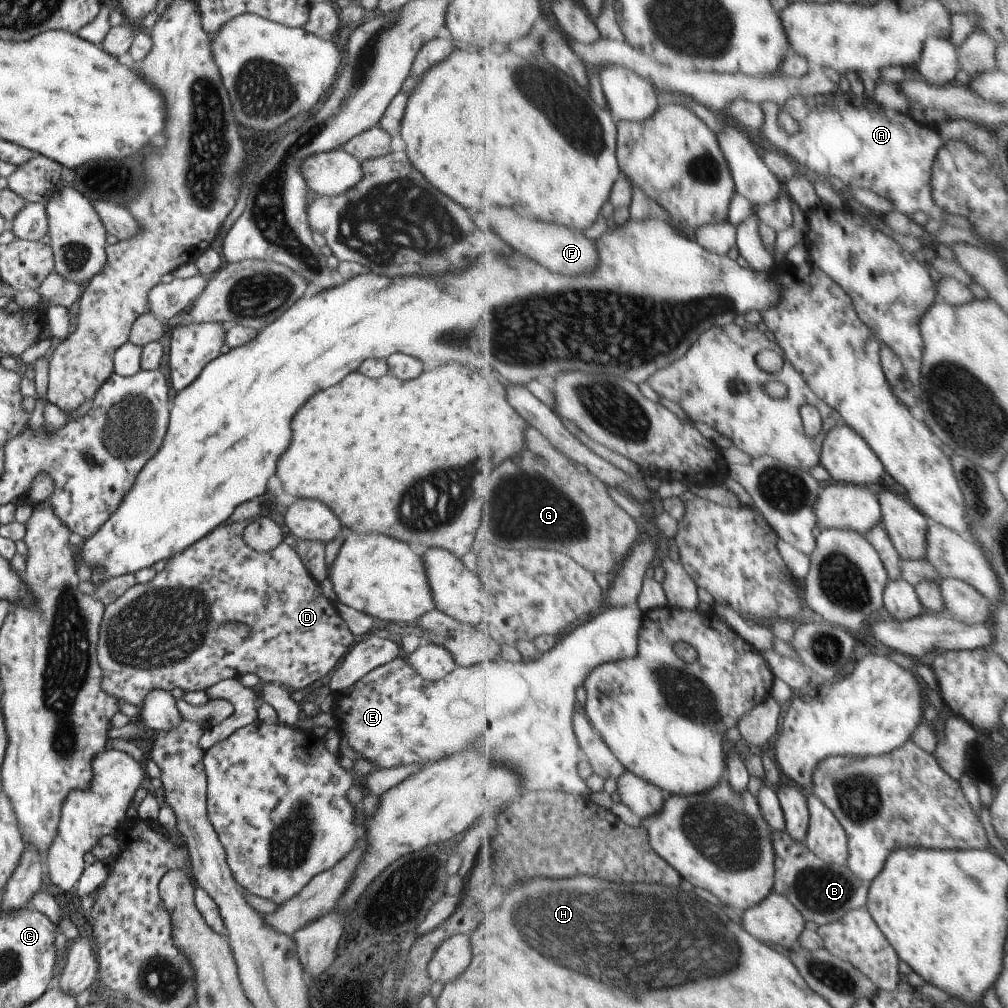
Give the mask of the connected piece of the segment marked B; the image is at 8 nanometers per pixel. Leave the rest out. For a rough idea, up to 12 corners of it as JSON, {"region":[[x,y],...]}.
{"region":[[773,831],[774,890],[819,926],[867,906],[871,884]]}

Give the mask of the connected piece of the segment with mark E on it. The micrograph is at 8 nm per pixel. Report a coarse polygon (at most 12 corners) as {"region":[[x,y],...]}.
{"region":[[605,608],[537,659],[423,680],[402,657],[331,695],[392,769],[489,744],[522,790],[589,798],[575,690],[633,658]]}

